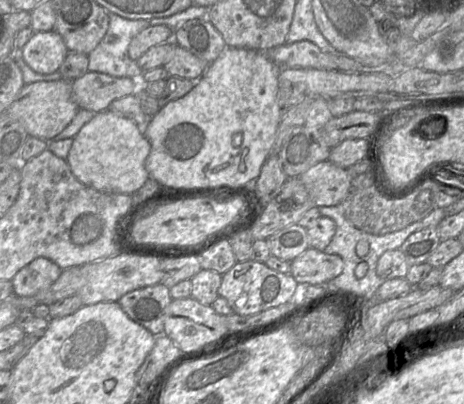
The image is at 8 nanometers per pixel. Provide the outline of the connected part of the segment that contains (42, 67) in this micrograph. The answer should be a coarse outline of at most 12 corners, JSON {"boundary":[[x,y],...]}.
{"boundary":[[56,31],[35,32],[20,50],[39,74],[59,70],[69,50]]}

